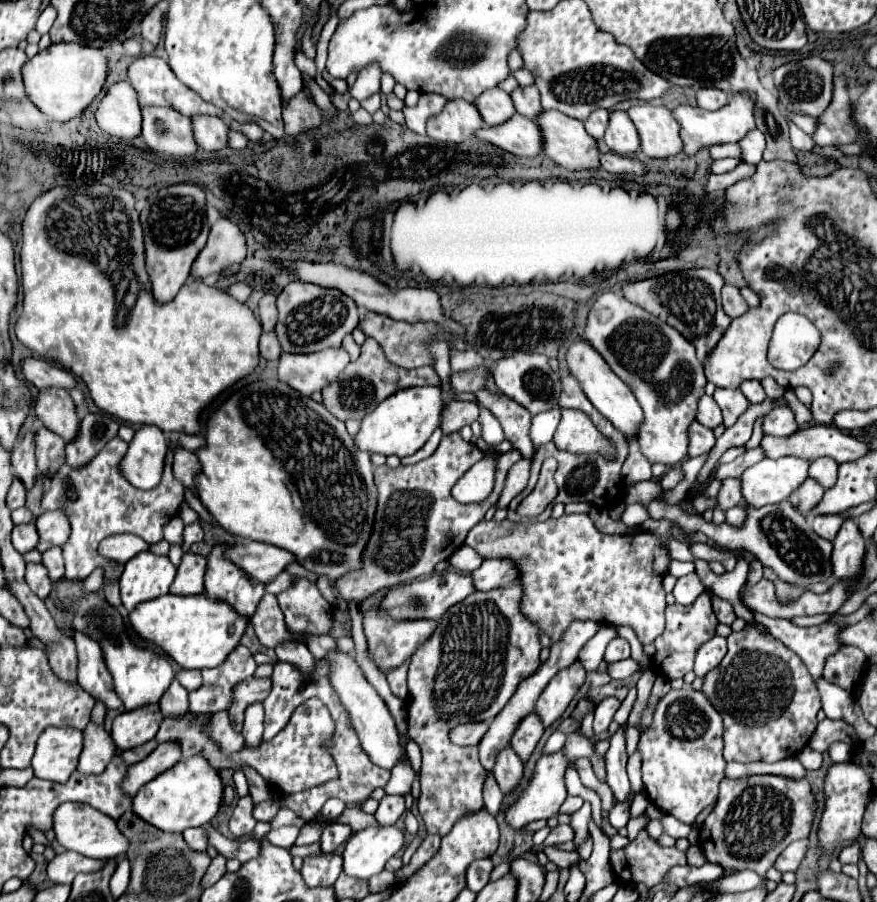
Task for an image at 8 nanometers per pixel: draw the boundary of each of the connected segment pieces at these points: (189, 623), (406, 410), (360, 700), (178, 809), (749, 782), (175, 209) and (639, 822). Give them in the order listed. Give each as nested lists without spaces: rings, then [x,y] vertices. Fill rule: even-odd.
[[[203,593],[193,597],[163,595],[155,601],[145,601],[129,613],[129,623],[133,631],[155,643],[183,669],[207,669],[217,667],[239,643],[249,619],[231,611],[229,605],[211,601]]]
[[[413,387],[401,389],[387,397],[371,415],[361,421],[361,431],[353,437],[357,447],[369,453],[383,453],[383,455],[397,455],[407,457],[417,453],[431,433],[441,425],[441,413],[445,409],[445,401],[441,397],[441,387]]]
[[[337,651],[337,653],[329,653],[325,659],[331,663],[331,685],[351,715],[351,723],[359,735],[363,751],[369,755],[369,759],[375,765],[391,771],[399,761],[403,761],[405,753],[399,745],[399,733],[397,733],[395,721],[393,721],[385,701],[379,697],[379,693],[373,689],[373,685],[365,679],[357,661],[351,655]]]
[[[195,755],[179,761],[173,769],[149,781],[149,785],[143,785],[135,793],[131,809],[137,811],[143,821],[151,823],[161,831],[183,833],[187,827],[201,827],[209,823],[219,811],[221,797],[223,797],[223,781],[219,771],[215,771],[201,755]]]
[[[753,775],[741,779],[723,779],[719,801],[699,831],[699,843],[707,863],[723,867],[723,877],[731,871],[753,869],[765,879],[775,859],[795,839],[809,837],[815,817],[815,797],[811,801],[811,785],[807,779],[793,781],[785,777]],[[801,825],[801,829],[797,829]],[[801,831],[801,833],[799,833]]]
[[[171,185],[153,191],[147,197],[147,207],[141,211],[141,227],[145,243],[145,267],[153,297],[159,305],[169,303],[185,285],[189,269],[199,251],[205,247],[209,235],[205,191],[197,185]]]
[[[645,817],[631,819],[631,821],[627,823],[627,839],[629,839],[629,841],[633,841],[633,839],[637,837],[637,833],[639,833],[645,825],[647,825],[647,819],[645,819]]]

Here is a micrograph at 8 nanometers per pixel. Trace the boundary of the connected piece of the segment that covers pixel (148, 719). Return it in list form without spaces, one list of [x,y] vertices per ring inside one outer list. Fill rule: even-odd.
[[[147,705],[137,711],[125,711],[113,721],[113,743],[119,751],[143,745],[157,735],[161,721],[163,715],[159,711],[159,705]]]

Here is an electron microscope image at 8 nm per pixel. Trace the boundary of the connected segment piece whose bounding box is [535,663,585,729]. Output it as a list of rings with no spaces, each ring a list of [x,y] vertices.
[[[573,663],[571,667],[559,671],[549,681],[545,693],[541,693],[535,705],[535,715],[541,719],[545,729],[565,713],[565,709],[569,707],[569,703],[573,701],[575,693],[583,683],[585,683],[585,669],[581,663]]]

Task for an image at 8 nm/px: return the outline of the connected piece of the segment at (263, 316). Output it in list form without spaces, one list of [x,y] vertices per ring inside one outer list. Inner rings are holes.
[[[265,293],[263,299],[259,301],[259,319],[261,319],[263,331],[275,329],[275,323],[277,323],[277,295],[275,293]]]

